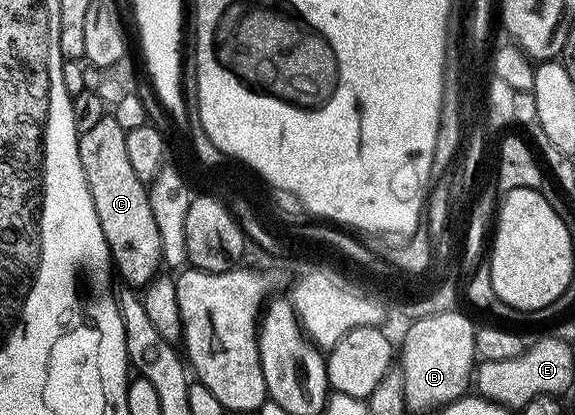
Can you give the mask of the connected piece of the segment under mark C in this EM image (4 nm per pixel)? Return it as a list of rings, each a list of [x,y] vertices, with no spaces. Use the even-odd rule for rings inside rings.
[[[105,117],[94,130],[80,137],[80,156],[82,157],[82,169],[86,173],[86,185],[90,185],[90,197],[94,201],[94,209],[98,209],[98,221],[102,221],[102,233],[108,242],[108,248],[112,250],[112,261],[115,270],[125,279],[127,286],[132,289],[143,289],[149,287],[161,274],[160,267],[165,266],[164,254],[162,253],[162,233],[158,233],[158,221],[154,221],[154,209],[150,205],[149,184],[138,181],[138,173],[134,173],[134,165],[130,162],[130,153],[126,150],[126,137],[128,132],[124,131],[114,117]]]

